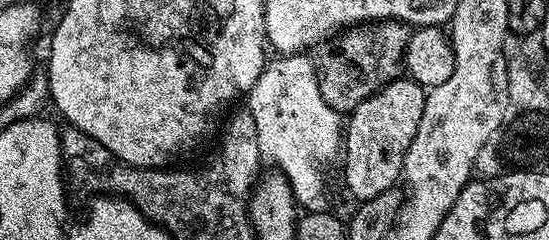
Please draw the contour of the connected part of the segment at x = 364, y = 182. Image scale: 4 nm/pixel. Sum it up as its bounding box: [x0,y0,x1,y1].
[343,77,426,201]

